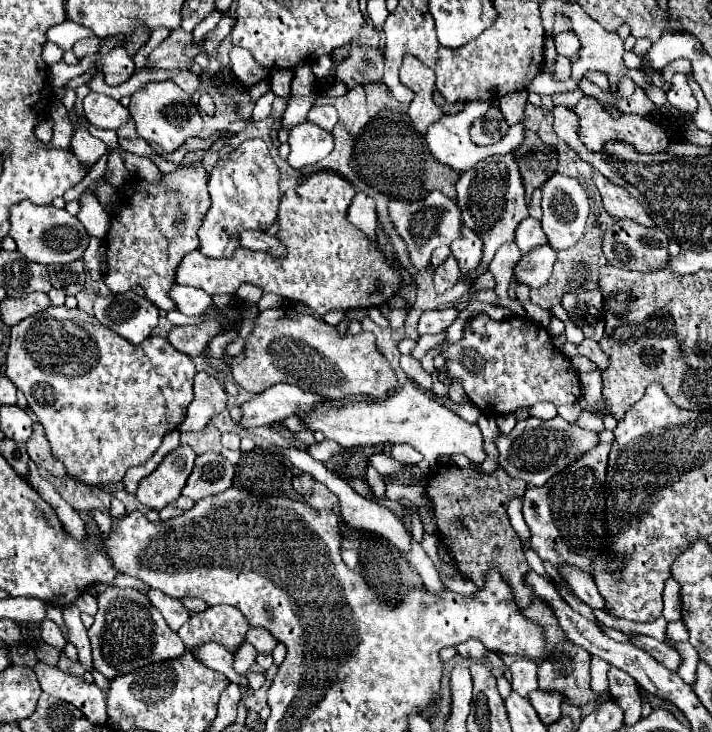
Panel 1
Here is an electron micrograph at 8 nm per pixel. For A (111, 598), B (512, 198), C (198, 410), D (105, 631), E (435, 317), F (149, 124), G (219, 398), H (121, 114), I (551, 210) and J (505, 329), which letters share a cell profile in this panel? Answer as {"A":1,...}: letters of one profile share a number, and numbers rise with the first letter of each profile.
{"A":1,"B":2,"C":3,"D":1,"E":4,"F":5,"G":3,"H":6,"I":7,"J":8}

